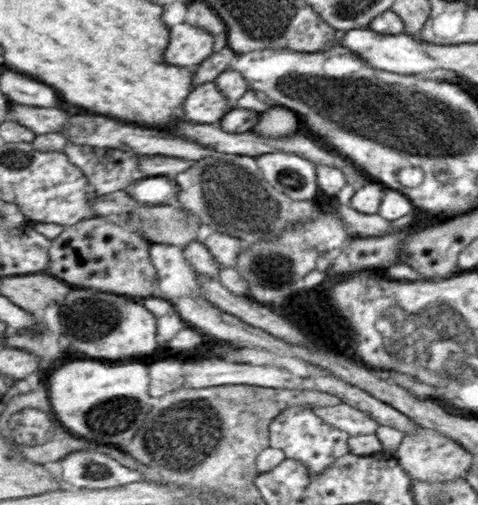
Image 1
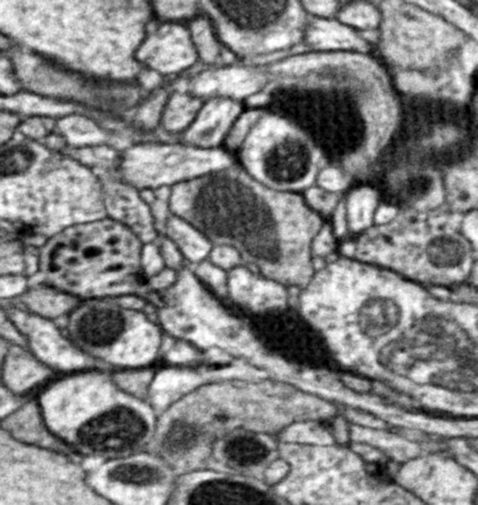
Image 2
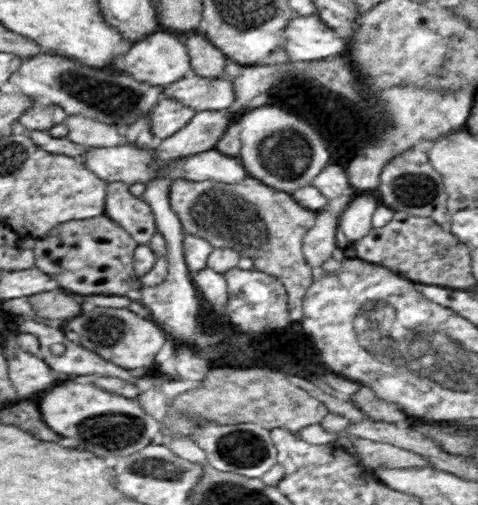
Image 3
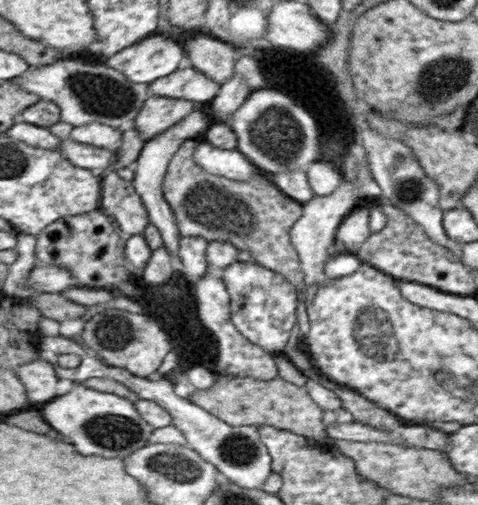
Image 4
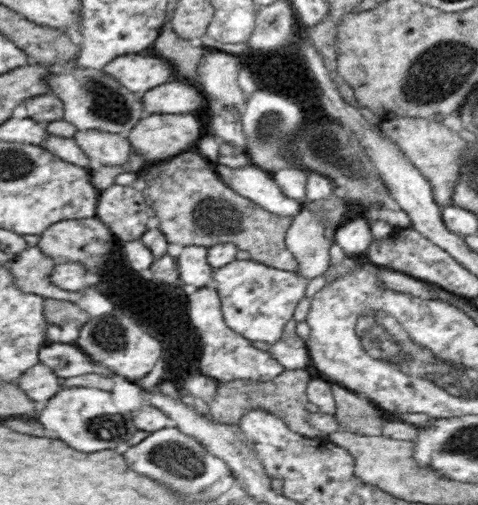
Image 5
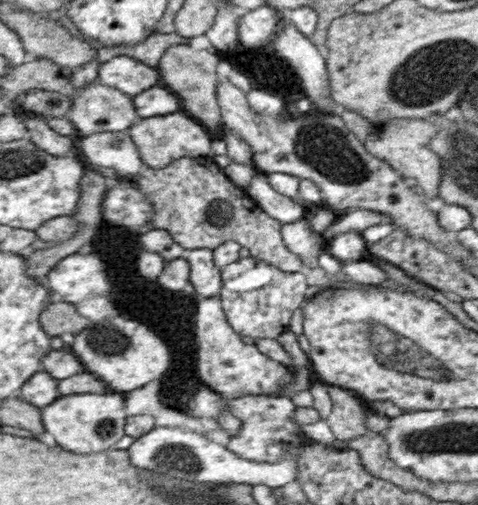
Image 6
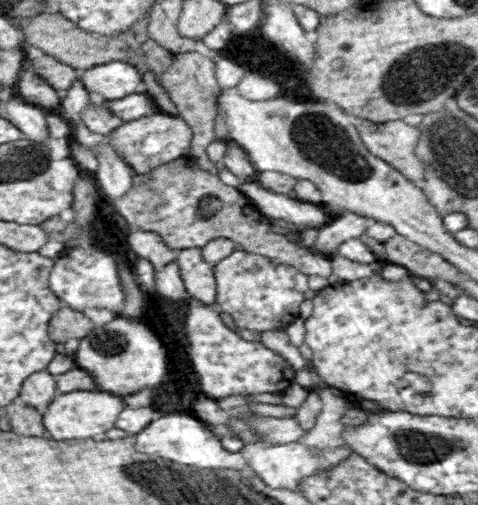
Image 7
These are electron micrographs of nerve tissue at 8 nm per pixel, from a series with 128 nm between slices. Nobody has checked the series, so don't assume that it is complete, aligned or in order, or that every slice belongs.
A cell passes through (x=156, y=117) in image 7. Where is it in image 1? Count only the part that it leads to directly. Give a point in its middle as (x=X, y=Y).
(x=206, y=105)

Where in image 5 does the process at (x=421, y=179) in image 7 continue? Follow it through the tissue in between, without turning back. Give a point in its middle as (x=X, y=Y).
(x=436, y=151)

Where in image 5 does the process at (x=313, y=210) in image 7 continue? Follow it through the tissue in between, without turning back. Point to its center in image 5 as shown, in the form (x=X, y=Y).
(x=253, y=183)

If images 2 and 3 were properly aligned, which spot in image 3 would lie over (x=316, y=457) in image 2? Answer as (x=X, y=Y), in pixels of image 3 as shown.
(x=312, y=458)

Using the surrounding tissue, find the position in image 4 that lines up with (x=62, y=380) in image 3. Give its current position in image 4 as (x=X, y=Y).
(x=67, y=381)

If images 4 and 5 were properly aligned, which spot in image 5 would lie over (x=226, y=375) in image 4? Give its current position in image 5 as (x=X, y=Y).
(x=222, y=371)

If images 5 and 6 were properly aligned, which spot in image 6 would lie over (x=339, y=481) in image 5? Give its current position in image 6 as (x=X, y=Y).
(x=345, y=478)

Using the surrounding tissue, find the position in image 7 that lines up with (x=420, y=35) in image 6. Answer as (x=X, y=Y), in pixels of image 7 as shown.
(x=420, y=36)

